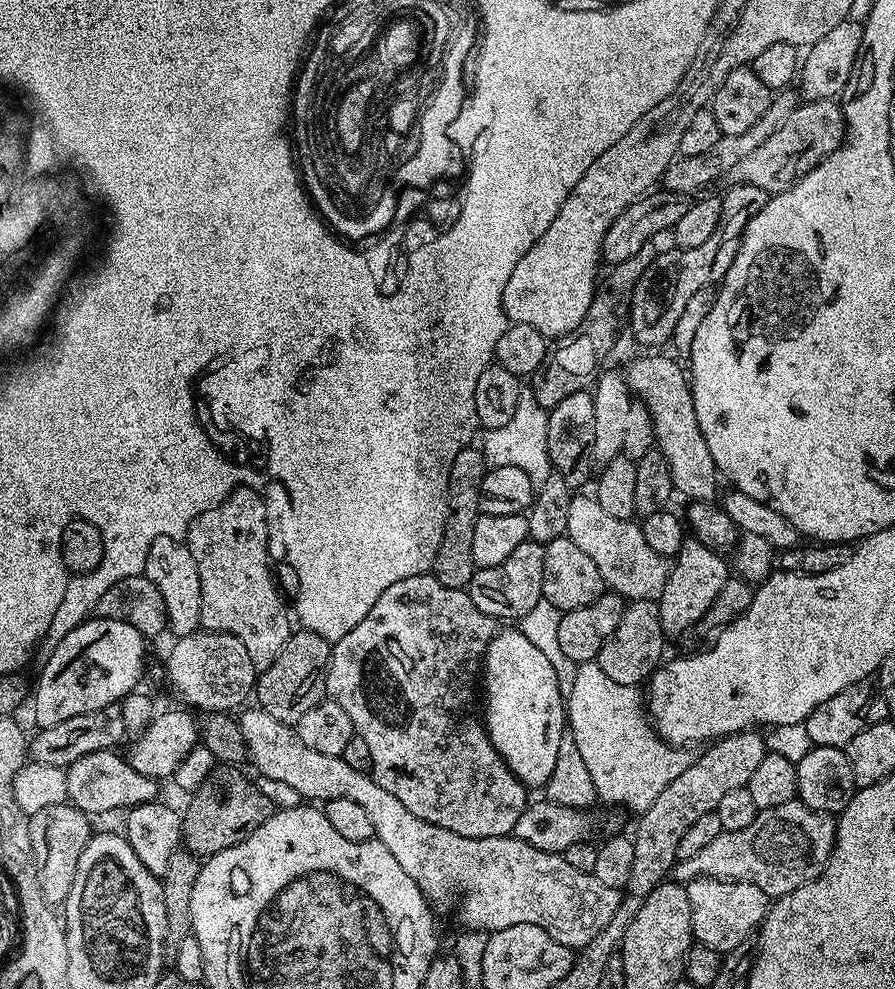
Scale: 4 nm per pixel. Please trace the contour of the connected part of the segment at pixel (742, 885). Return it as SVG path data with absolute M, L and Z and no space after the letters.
M699 876L687 881L686 887L690 898L690 922L695 943L710 946L721 954L734 950L734 946L749 939L763 925L770 907L769 896L750 882Z

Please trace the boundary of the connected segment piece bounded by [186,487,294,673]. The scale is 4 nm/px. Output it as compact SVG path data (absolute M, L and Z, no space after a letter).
M236 487L216 508L192 520L186 543L202 582L200 628L229 632L238 638L246 646L257 673L264 672L282 654L294 624L289 609L278 598L278 590L274 590L263 495L250 487Z

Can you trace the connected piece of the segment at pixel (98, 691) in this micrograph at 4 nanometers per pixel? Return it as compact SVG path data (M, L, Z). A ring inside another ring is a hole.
M89 618L74 630L64 632L57 640L60 641L56 649L49 654L40 672L40 681L34 684L37 729L58 726L58 722L66 722L66 718L78 718L78 714L90 714L111 704L119 704L127 692L141 683L146 638L138 634L134 626Z

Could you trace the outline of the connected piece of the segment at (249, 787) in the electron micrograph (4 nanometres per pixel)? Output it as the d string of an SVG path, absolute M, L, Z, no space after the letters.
M221 769L217 778L210 780L193 795L194 800L187 812L184 812L181 819L181 841L183 847L190 849L196 856L207 858L231 851L276 811L270 798L258 790L255 781L234 772L237 771Z

